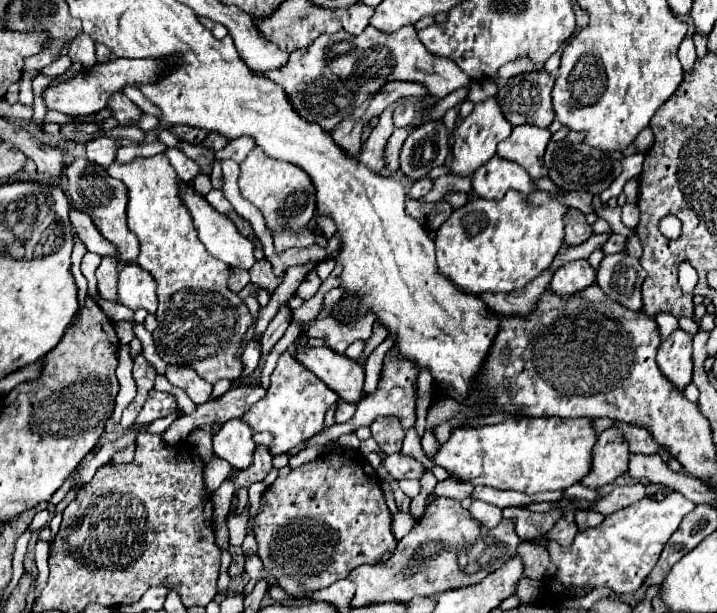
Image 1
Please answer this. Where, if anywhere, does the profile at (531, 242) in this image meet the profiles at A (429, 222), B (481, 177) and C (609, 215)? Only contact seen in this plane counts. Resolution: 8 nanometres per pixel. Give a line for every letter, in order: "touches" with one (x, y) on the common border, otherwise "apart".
A: touches (446, 220)
B: touches (505, 194)
C: apart

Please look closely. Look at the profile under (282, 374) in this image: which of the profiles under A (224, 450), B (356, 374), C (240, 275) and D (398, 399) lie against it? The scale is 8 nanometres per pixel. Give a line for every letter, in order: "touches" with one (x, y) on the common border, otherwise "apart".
A: touches (247, 424)
B: touches (315, 375)
C: apart
D: touches (314, 434)

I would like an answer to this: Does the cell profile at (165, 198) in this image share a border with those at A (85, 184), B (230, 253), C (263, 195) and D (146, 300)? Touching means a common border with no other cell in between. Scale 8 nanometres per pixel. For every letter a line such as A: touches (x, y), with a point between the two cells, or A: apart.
A: touches (126, 212)
B: touches (196, 230)
C: apart
D: touches (155, 282)

